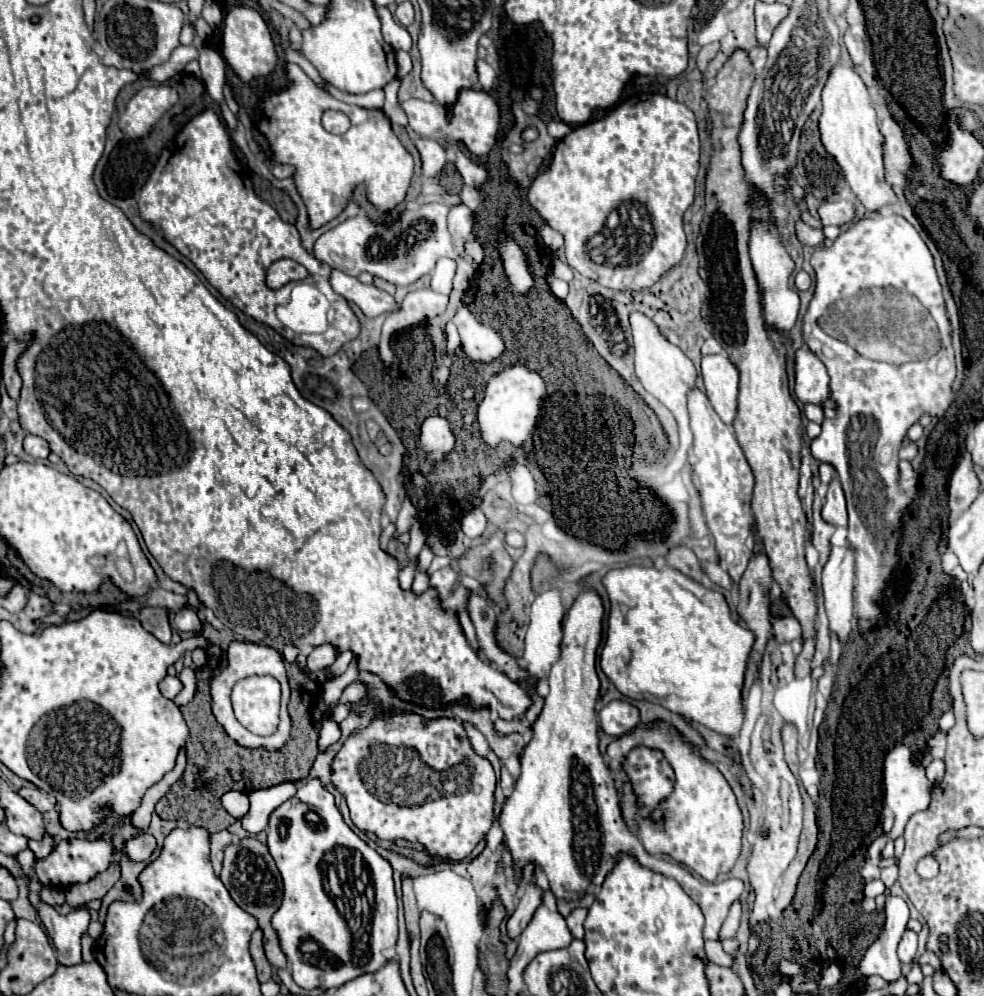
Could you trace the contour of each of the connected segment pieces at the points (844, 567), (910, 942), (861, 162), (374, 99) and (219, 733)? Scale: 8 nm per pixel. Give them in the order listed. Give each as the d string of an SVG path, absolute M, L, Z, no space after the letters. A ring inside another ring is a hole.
M832 547L822 571L822 587L830 635L846 643L854 633L854 551L850 547Z
M906 929L904 935L902 935L902 941L898 945L898 957L902 963L910 963L914 959L914 953L916 953L916 945L918 945L918 939L916 939L916 933Z
M844 65L834 67L822 91L822 105L824 105L820 115L822 143L826 151L842 167L844 177L856 199L872 213L880 213L884 207L894 205L898 197L884 177L884 137L878 129L876 111L870 105L870 95L862 77L852 67Z
M324 85L336 99L344 101L344 103L352 103L352 105L360 105L360 107L374 107L374 109L380 109L384 105L384 91L382 89L374 89L370 93L364 93L364 95L350 95L350 93L344 93L344 91L338 91L336 87L332 85Z
M208 621L204 623L204 637L210 641L206 655L208 661L202 669L198 669L198 691L196 697L180 707L188 727L190 727L190 739L186 745L188 751L188 765L178 783L170 787L170 791L156 803L156 813L162 819L174 819L174 821L184 821L188 825L200 825L206 827L210 833L222 831L230 827L236 819L230 817L222 807L220 807L220 795L226 793L228 789L244 791L250 793L252 789L264 789L278 785L282 781L290 779L300 779L304 773L308 777L308 771L318 755L318 731L312 727L310 721L310 705L320 699L320 685L310 681L296 665L290 665L290 703L288 703L288 713L292 717L292 735L288 743L280 751L264 751L260 749L246 749L240 747L234 739L228 739L224 727L216 723L216 717L212 715L212 699L210 699L210 679L216 677L226 665L228 665L228 643L234 641L234 635L228 631L214 629ZM240 769L246 769L240 781Z

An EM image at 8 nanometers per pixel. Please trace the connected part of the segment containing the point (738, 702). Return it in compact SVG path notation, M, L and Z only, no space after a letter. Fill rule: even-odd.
M638 565L612 569L604 577L604 585L612 607L600 667L614 687L628 699L658 703L664 709L720 733L722 737L738 737L744 723L744 703L740 691L744 689L744 671L748 669L748 655L752 653L756 637L748 631L748 627L732 619L724 595L706 589L672 567L664 567L662 571Z

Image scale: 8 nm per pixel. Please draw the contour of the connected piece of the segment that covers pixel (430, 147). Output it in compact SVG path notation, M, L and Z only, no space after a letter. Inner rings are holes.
M428 137L416 139L416 149L422 157L422 175L424 177L438 177L446 165L446 149Z

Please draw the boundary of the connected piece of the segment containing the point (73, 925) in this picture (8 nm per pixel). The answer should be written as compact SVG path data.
M24 849L24 851L20 851L20 853L16 855L16 861L24 867L24 875L28 875L28 879L26 879L26 885L28 885L28 891L30 891L28 899L30 899L32 907L36 909L36 913L40 915L40 921L44 923L50 941L54 943L54 949L56 949L56 953L58 953L58 961L60 961L62 965L76 965L76 963L80 963L80 961L82 961L81 938L82 933L88 929L90 923L90 911L82 907L79 910L73 910L71 913L68 913L68 915L60 915L54 907L50 907L48 903L44 903L44 901L40 899L40 892L43 885L39 882L38 875L36 875L36 871L34 871L34 863L36 863L36 859L34 859L32 849Z

